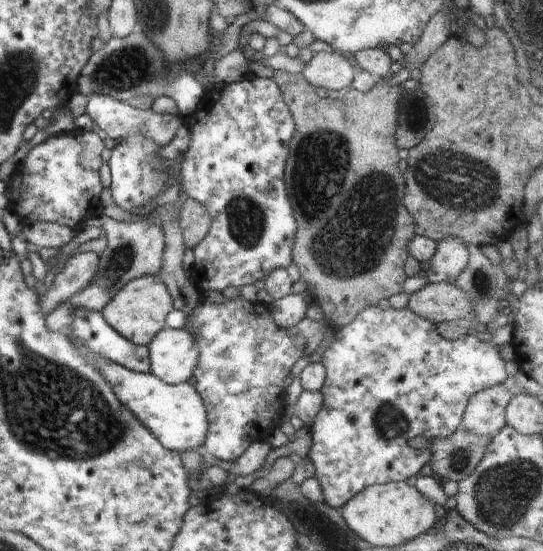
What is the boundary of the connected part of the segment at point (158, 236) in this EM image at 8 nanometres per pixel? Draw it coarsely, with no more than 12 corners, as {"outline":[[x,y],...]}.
{"outline":[[89,217],[108,244],[90,283],[45,316],[67,333],[74,309],[101,313],[125,283],[162,273],[152,219]]}

